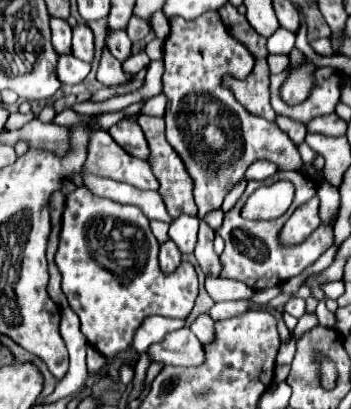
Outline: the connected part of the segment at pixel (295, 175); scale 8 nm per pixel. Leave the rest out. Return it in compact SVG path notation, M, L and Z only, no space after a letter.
M277 172L273 178L269 178L269 182L273 180L281 180L281 178L287 178L295 184L295 198L293 198L293 204L289 206L289 210L275 218L275 220L267 220L267 222L255 222L255 220L245 220L239 216L239 208L241 208L241 202L237 202L229 212L225 212L225 218L223 218L223 224L221 228L217 230L217 234L225 240L225 248L221 258L223 258L223 278L235 278L235 280L241 280L245 282L249 288L253 290L265 290L265 288L273 288L273 286L279 286L283 284L285 280L293 278L293 276L299 276L305 268L309 268L335 240L333 236L333 224L335 222L329 222L329 224L321 224L311 236L309 240L305 240L303 244L299 246L293 246L293 248L281 248L277 244L277 234L281 230L281 226L285 224L285 220L291 216L291 212L305 204L307 200L311 200L315 194L317 194L317 184L315 180L309 180L303 172Z

